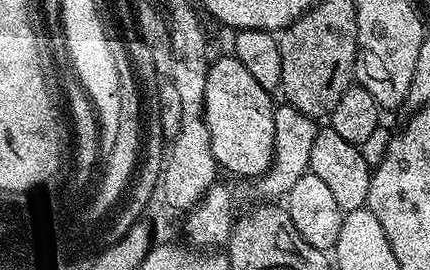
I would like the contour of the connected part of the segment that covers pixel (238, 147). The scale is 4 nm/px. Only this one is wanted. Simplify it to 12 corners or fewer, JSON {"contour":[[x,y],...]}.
{"contour":[[232,54],[207,73],[218,168],[260,177],[275,149],[274,96]]}

